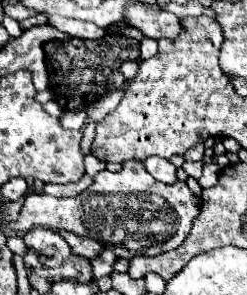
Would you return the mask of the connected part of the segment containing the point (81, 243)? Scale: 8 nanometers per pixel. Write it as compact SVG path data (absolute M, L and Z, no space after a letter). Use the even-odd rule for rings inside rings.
M59 232L65 240L67 240L67 244L71 246L71 250L73 252L77 252L77 254L81 254L81 256L85 256L85 258L89 258L89 260L93 260L93 258L97 258L101 252L103 252L103 244L99 244L97 240L93 240L93 238L81 238L81 236L73 236L71 232Z

